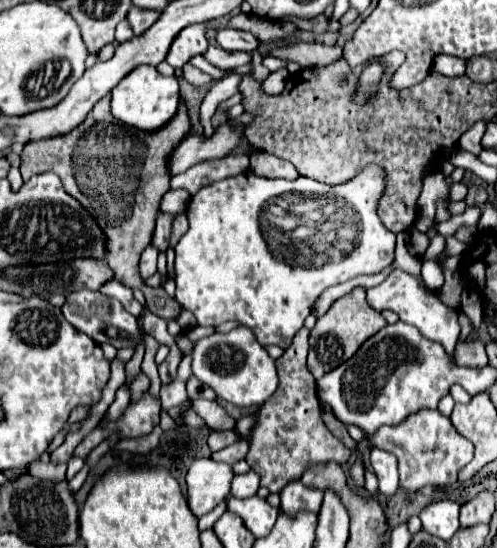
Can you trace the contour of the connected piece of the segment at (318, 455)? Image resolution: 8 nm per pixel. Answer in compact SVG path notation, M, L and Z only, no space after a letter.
M300 328L292 340L292 344L284 350L284 354L276 360L280 384L266 404L262 404L258 422L250 432L250 452L246 462L250 468L260 474L260 484L270 492L280 492L288 482L296 482L302 478L304 470L338 462L346 464L350 458L350 450L332 436L332 432L322 422L320 404L316 398L316 380L306 366L308 356L308 328Z

